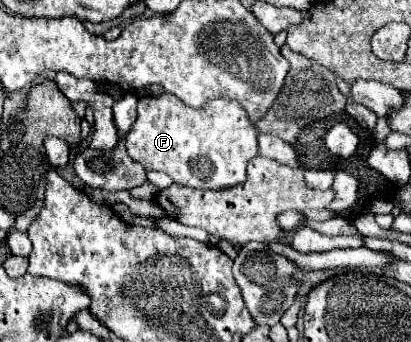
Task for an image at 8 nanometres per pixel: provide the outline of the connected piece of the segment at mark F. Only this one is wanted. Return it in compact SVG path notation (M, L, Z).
M164 92L160 96L148 96L138 100L138 118L132 124L132 132L126 136L128 154L140 162L146 170L166 172L176 184L190 188L228 188L246 180L248 160L258 156L258 132L248 120L248 112L238 102L218 98L212 100L204 110L194 110L180 102L176 96Z

